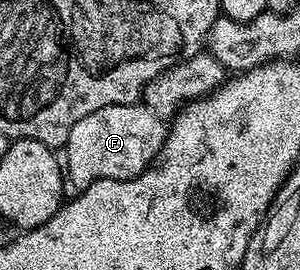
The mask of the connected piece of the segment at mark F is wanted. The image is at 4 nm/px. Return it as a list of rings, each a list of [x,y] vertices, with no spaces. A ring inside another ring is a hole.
[[[144,103],[116,104],[75,122],[63,151],[67,154],[67,178],[78,190],[90,188],[97,180],[130,180],[152,165],[165,141],[166,121],[159,119]]]

